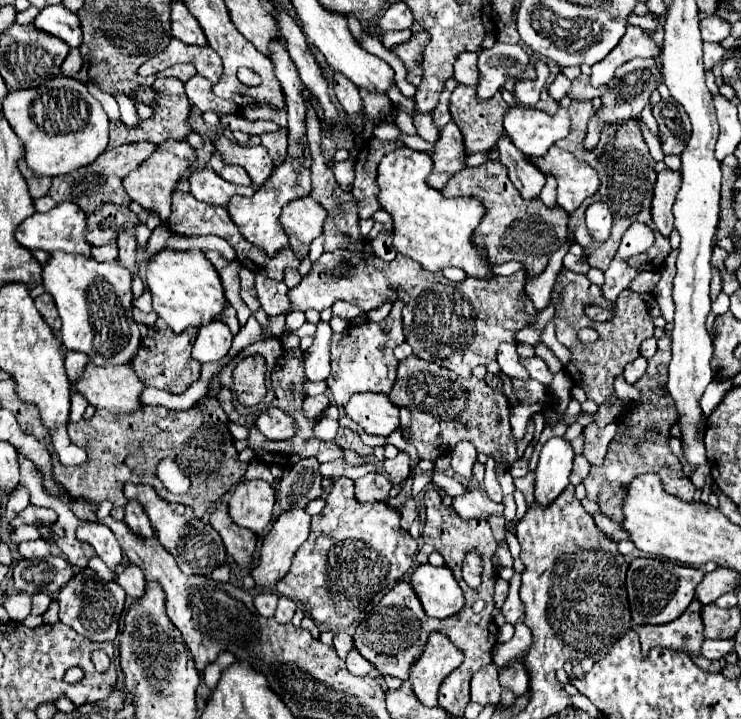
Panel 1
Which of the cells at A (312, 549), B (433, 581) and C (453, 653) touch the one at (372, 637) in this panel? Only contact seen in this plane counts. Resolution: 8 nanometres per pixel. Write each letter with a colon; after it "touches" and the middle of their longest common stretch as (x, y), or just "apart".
A: touches (375, 605)
B: touches (420, 601)
C: touches (420, 654)

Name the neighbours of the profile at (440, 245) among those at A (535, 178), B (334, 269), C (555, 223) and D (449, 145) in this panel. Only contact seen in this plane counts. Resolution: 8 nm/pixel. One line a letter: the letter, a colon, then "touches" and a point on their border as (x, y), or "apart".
A: apart
B: touches (419, 263)
C: touches (478, 225)
D: touches (428, 175)

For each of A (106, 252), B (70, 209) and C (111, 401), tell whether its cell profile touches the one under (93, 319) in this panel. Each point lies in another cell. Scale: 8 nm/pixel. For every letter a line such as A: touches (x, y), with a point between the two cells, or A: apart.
A: touches (101, 261)
B: touches (71, 253)
C: touches (108, 365)

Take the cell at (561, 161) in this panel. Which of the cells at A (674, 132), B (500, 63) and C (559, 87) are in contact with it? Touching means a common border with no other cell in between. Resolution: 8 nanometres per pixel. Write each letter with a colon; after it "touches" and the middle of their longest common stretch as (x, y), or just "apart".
A: apart
B: apart
C: apart

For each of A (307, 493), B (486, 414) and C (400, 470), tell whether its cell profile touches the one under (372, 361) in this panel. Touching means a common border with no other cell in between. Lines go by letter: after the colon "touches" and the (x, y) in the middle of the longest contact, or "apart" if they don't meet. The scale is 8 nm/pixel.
A: apart
B: touches (395, 378)
C: apart

